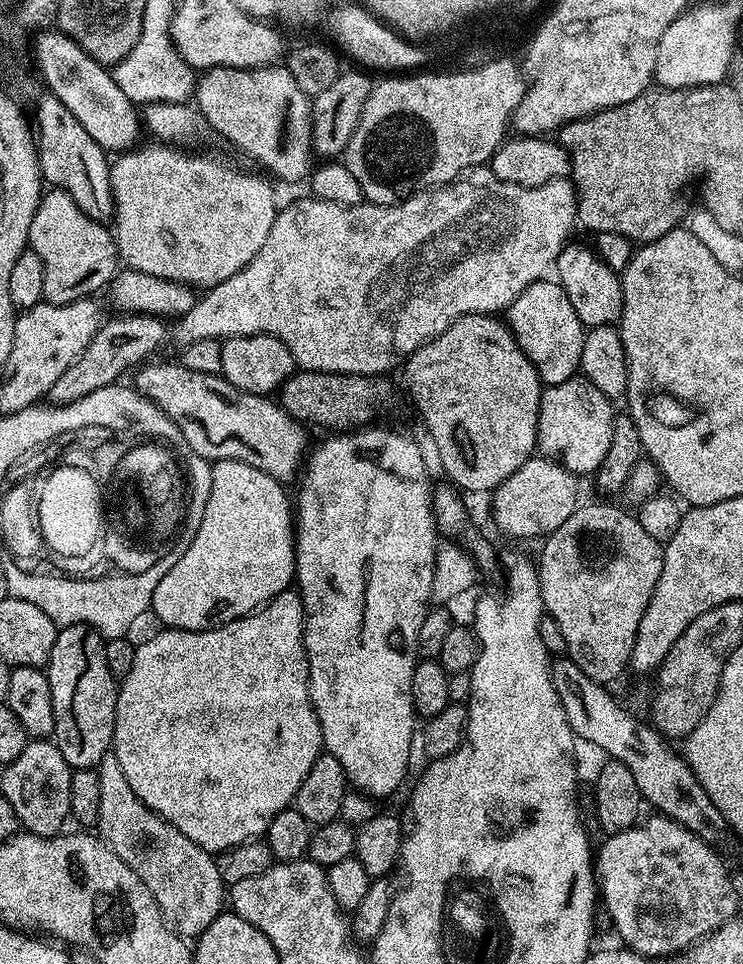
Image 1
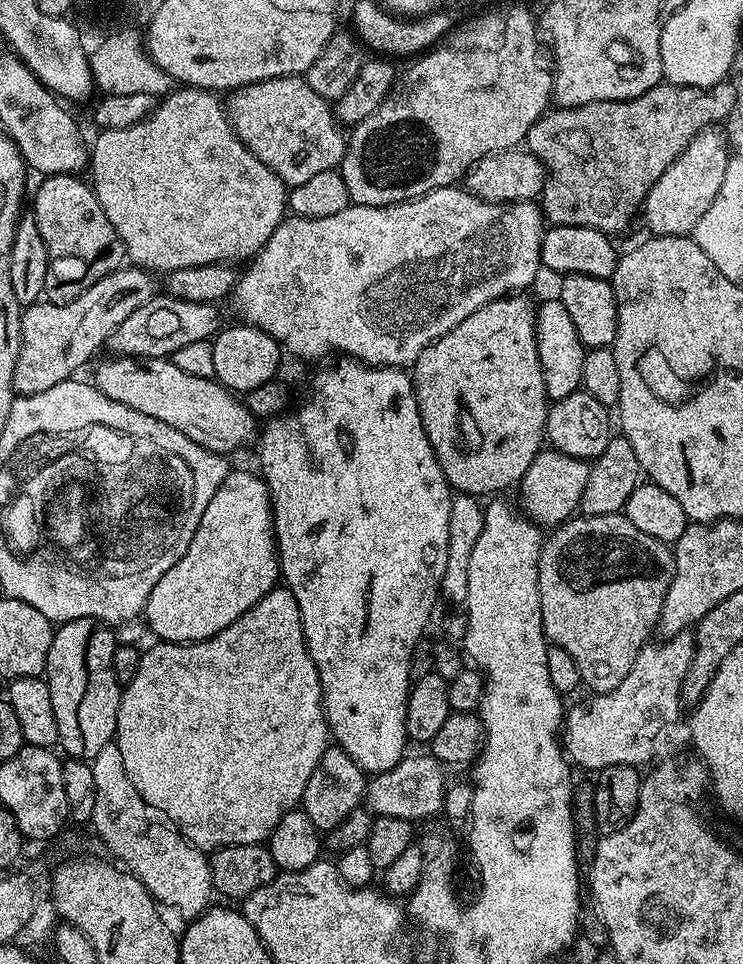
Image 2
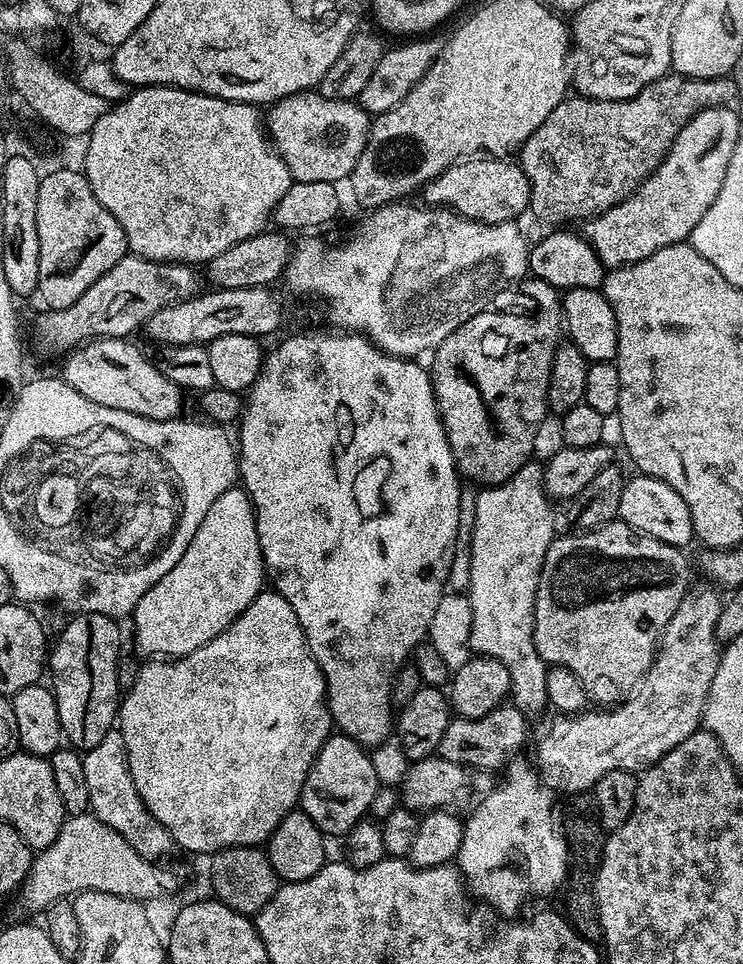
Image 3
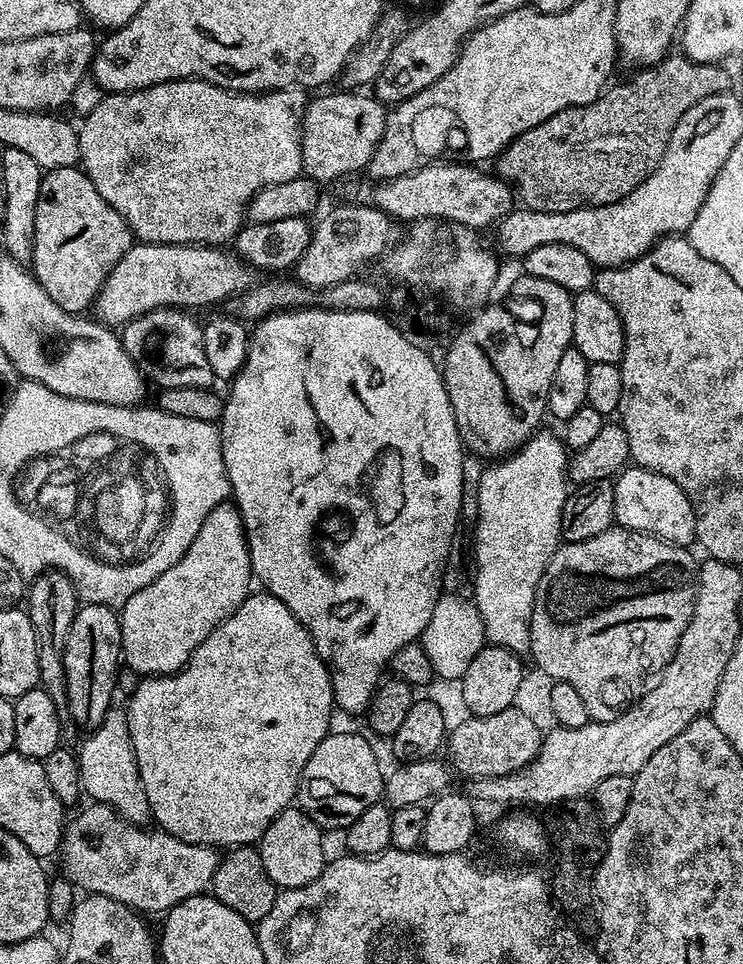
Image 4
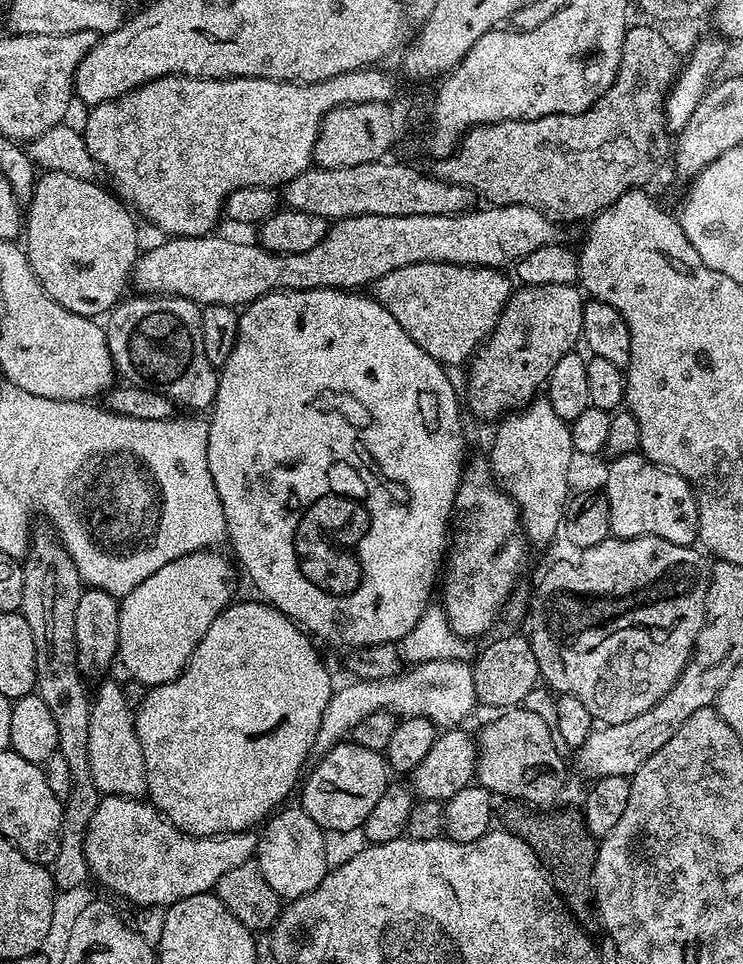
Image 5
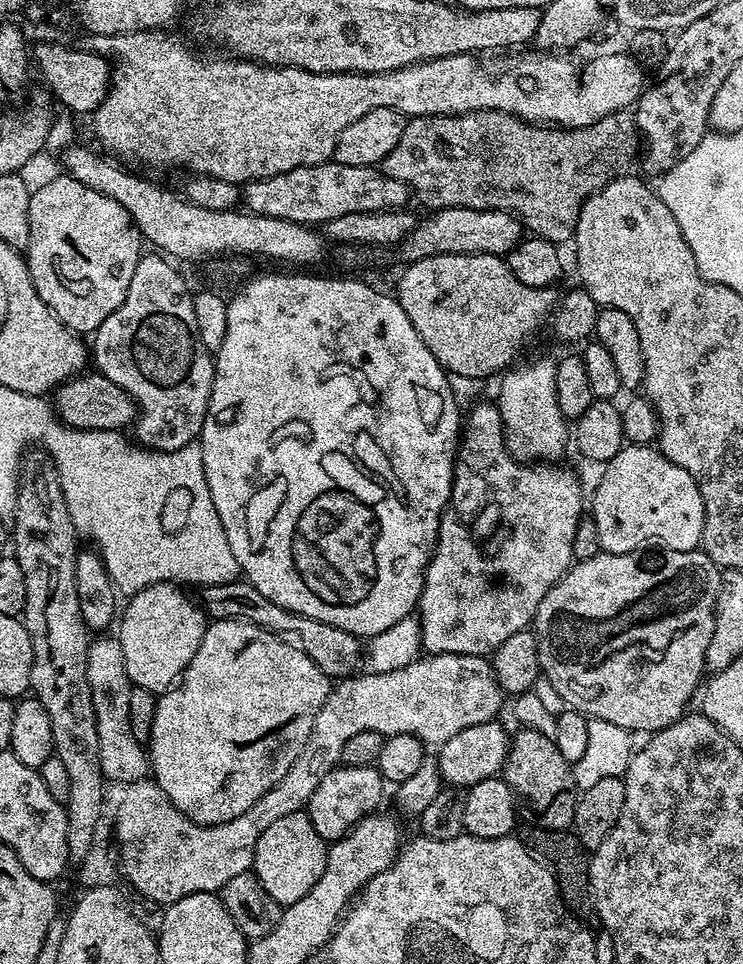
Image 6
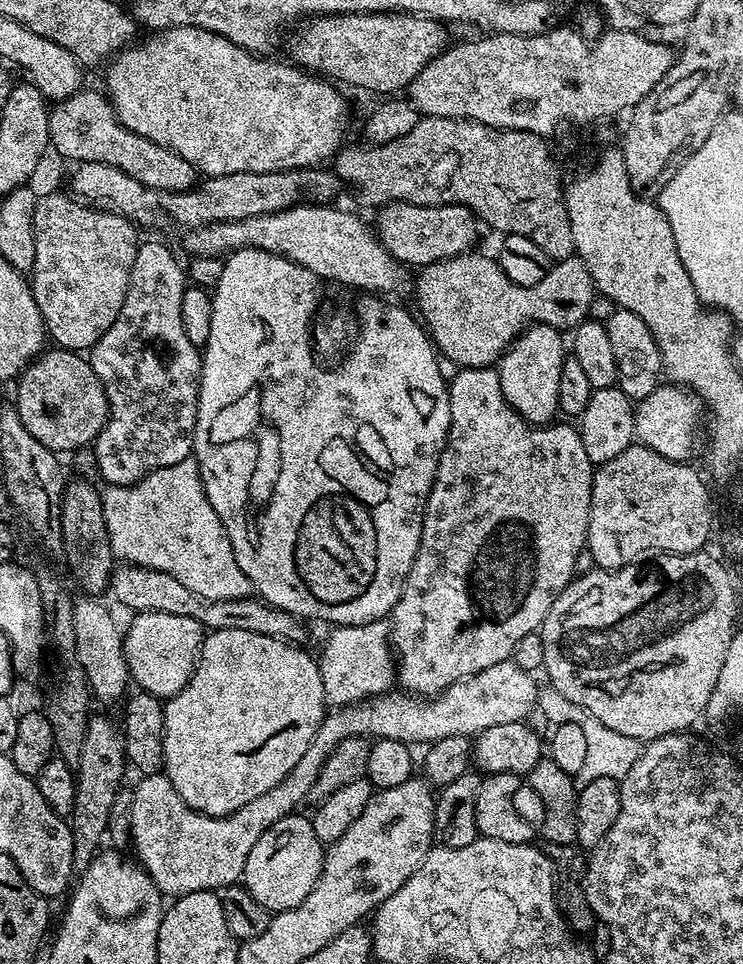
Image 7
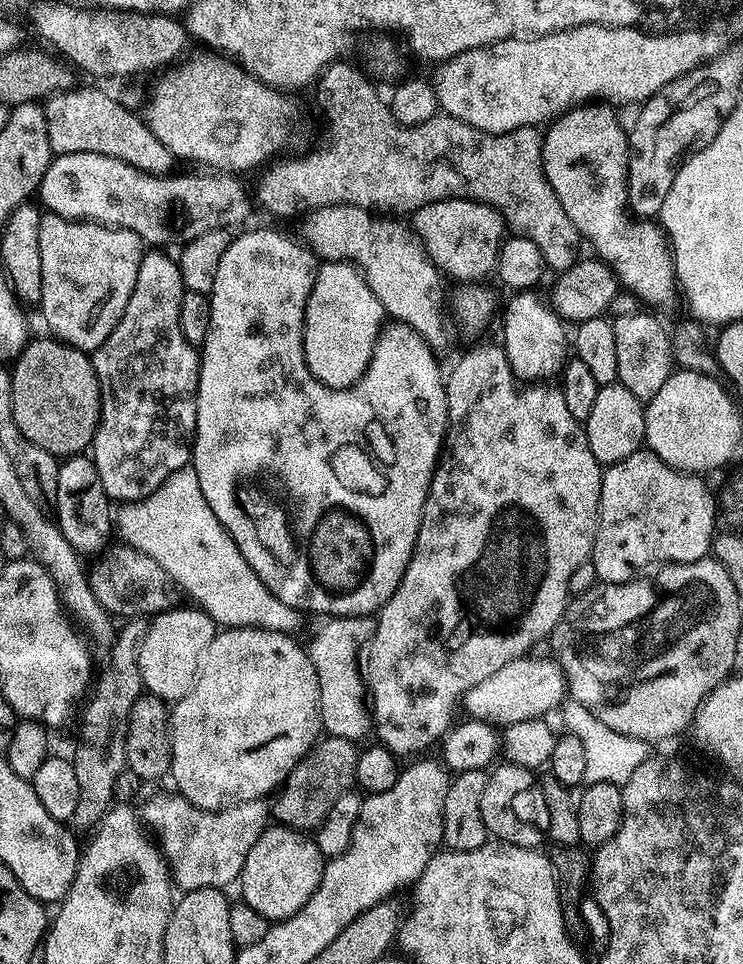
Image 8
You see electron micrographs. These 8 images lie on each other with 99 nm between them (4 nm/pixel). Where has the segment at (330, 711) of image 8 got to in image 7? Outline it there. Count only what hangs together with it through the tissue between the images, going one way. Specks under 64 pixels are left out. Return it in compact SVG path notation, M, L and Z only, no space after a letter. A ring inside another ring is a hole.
M387 619L375 620L374 622L366 622L365 624L341 624L333 627L332 632L328 636L328 641L324 644L324 649L321 650L320 656L318 652L318 663L320 666L320 673L322 674L322 690L324 691L325 705L332 708L341 708L344 704L357 704L359 700L367 700L369 696L380 696L383 692L389 691L397 683L398 680L398 661L394 655L392 646L392 629Z

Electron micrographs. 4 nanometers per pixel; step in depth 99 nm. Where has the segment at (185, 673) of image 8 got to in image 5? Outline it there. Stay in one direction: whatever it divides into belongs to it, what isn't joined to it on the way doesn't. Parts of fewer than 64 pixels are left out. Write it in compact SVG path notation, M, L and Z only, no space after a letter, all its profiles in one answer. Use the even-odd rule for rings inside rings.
M220 550L191 552L174 562L166 562L166 566L162 566L162 570L154 570L154 574L150 574L150 578L146 578L146 582L138 582L138 586L134 586L134 590L130 590L130 594L126 594L120 600L120 651L118 653L118 660L119 663L124 663L124 668L128 671L127 675L131 679L142 682L146 686L165 684L175 680L184 671L184 667L188 665L188 659L194 654L198 642L202 642L202 634L206 634L206 630L210 630L214 618L218 618L218 614L223 612L229 604L233 603L235 596L232 595L236 592L236 572L238 576L238 568L231 559L228 561L222 553L216 551Z

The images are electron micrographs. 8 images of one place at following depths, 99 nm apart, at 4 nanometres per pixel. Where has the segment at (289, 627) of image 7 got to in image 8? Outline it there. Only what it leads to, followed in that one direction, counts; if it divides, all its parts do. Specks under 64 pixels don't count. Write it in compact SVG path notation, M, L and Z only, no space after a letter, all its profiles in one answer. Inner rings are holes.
M123 542L114 544L105 547L93 559L96 561L93 562L92 568L90 564L87 569L88 585L94 598L98 598L98 602L103 606L105 612L113 617L151 618L157 612L165 611L170 604L167 594L164 593L164 587L169 587L170 584L166 570L162 570L162 566L158 566L158 562L154 562L154 558L150 558L150 554L142 554L142 550L132 548Z

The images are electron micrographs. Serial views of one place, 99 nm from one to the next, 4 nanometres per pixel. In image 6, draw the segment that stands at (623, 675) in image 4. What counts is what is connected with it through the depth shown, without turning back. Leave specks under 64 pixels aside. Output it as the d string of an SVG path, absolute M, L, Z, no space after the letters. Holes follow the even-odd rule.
M657 547L655 550L641 550L626 554L610 554L602 550L594 558L576 560L569 568L568 573L546 594L546 598L542 598L542 602L538 602L534 633L537 640L541 673L558 690L567 707L575 708L576 711L584 713L591 719L612 722L631 734L661 732L666 726L670 726L689 711L688 703L691 702L695 692L697 695L698 689L705 679L704 672L706 673L708 663L710 638L714 634L716 599L720 593L721 579L722 569L702 550L683 552L682 550Z

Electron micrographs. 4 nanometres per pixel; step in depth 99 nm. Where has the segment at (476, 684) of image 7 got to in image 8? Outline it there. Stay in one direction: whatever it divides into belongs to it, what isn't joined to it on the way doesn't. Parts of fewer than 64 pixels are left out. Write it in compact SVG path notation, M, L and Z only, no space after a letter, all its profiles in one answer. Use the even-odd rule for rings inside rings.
M525 658L506 662L498 674L474 686L466 697L469 717L507 726L543 717L551 708L559 709L566 700L566 673L555 659ZM171 794L172 796L156 796L148 804L148 812L156 823L158 843L164 859L172 873L175 887L181 893L193 892L199 888L227 889L227 884L235 885L240 878L240 871L246 862L246 854L254 847L254 842L270 824L270 808L264 800L247 800L241 804L229 804L211 812L205 808L194 806L185 796Z

